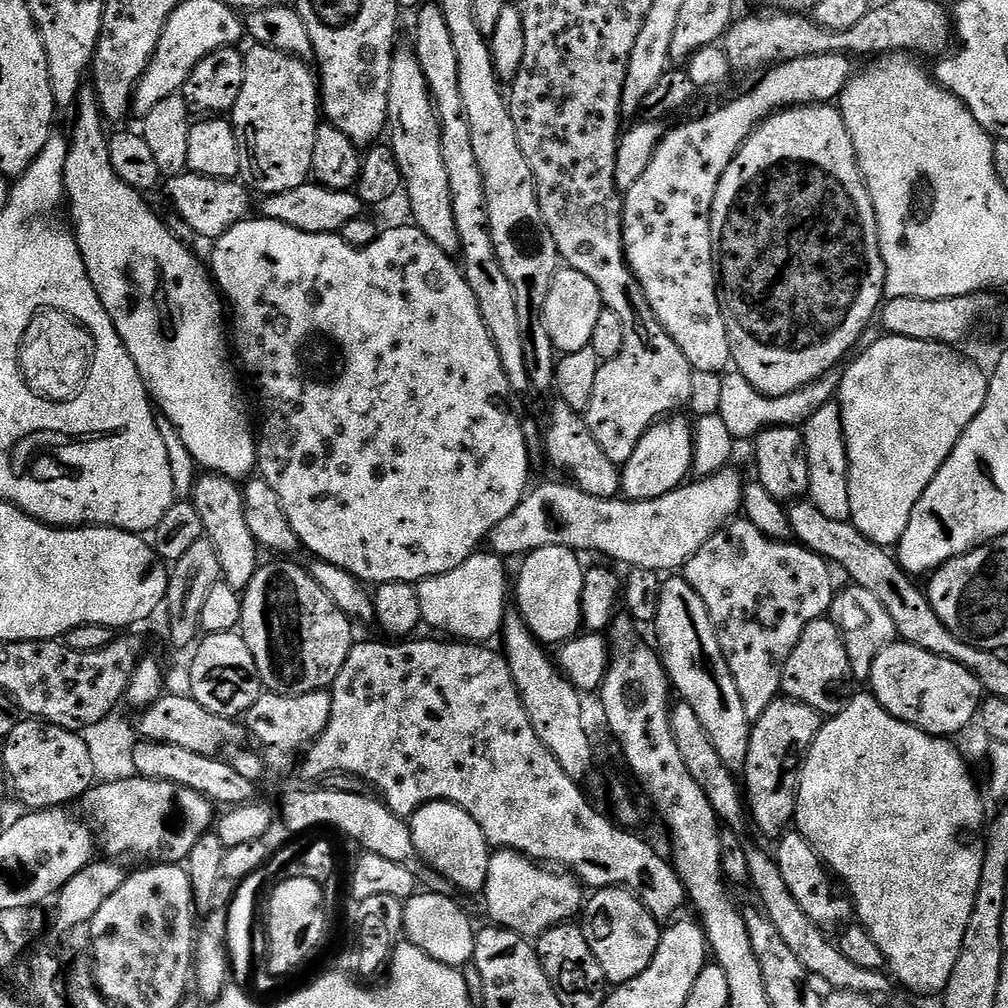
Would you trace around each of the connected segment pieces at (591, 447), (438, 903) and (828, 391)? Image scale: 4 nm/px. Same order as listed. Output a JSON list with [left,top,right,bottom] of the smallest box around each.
[[542,398,621,500],[404,890,477,969],[718,369,843,442]]

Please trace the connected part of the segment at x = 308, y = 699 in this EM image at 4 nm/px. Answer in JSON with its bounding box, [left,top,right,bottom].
[246,690,332,772]

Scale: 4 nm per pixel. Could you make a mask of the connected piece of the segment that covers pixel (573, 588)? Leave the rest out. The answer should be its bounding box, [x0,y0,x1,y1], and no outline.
[514,546,585,646]

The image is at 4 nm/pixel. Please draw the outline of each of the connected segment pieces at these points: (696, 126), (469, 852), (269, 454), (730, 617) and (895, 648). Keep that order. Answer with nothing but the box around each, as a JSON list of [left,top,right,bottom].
[[623,52,854,374],[407,800,492,893],[210,218,530,586],[684,518,834,722],[868,642,984,738]]

